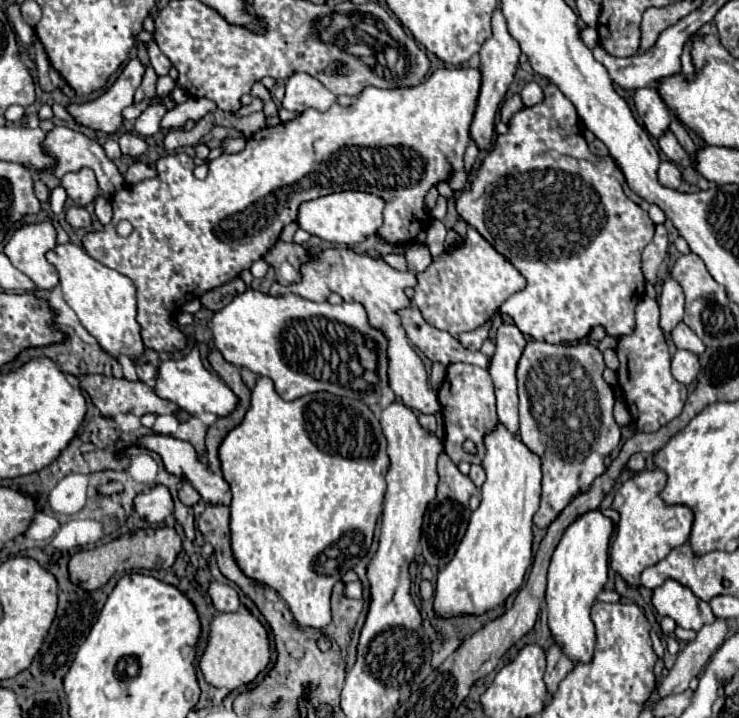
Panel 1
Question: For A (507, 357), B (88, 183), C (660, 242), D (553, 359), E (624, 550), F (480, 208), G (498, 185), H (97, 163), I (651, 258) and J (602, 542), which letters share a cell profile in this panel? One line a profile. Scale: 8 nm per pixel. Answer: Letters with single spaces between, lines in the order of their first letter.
A
B
C I
D
E
F G
H
J

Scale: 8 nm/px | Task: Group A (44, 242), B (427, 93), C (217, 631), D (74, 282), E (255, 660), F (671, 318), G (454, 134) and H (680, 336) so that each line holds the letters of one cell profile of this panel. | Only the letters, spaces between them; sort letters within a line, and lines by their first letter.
A
B G
C E
D
F
H

